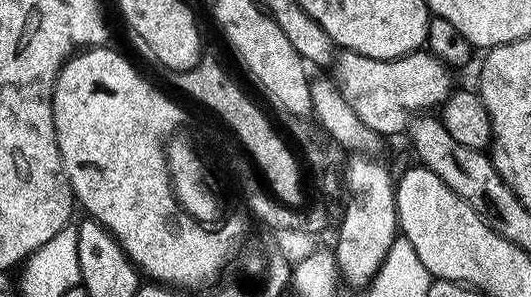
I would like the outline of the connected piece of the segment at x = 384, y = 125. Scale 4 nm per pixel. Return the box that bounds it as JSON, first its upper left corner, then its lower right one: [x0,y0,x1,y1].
[337,50,456,136]

